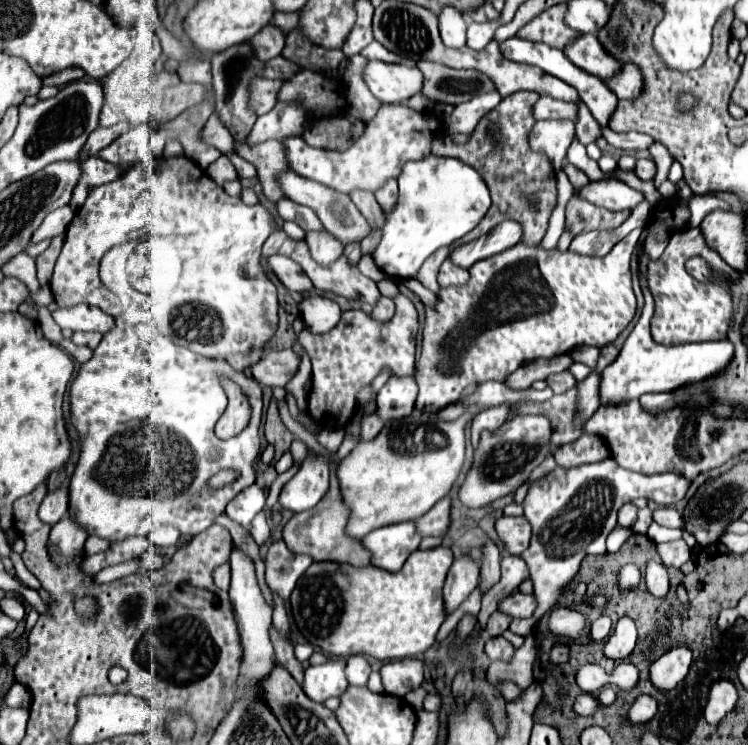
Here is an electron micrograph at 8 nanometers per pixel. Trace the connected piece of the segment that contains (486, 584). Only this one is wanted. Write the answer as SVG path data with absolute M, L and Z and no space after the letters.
M488 540L484 544L484 560L482 560L482 580L478 584L478 588L482 590L482 594L486 594L496 582L500 580L500 554L498 548L492 540Z

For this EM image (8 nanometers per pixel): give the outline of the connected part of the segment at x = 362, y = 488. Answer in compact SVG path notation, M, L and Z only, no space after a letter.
M418 416L390 420L374 440L362 440L344 460L340 460L336 478L342 500L350 510L346 534L354 540L362 540L376 528L420 518L444 498L462 470L464 424L464 418L454 422L434 418L426 430L420 430L418 440Z

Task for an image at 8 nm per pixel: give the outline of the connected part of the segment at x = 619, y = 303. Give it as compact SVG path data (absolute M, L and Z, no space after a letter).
M642 230L630 232L604 258L588 258L574 252L544 250L540 246L526 246L520 242L496 256L472 264L470 282L466 286L452 286L438 292L436 310L426 308L424 344L416 382L420 394L416 408L420 412L438 412L446 402L458 400L462 390L470 384L498 380L504 382L524 362L536 358L552 358L570 352L576 344L608 346L630 324L636 312L636 296L632 292L630 260L640 242Z

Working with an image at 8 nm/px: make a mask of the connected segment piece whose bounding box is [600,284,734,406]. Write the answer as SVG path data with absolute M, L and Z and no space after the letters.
M648 285L644 287L645 305L640 320L636 322L634 330L626 338L618 358L608 364L600 374L600 404L602 406L618 406L630 400L640 398L648 392L666 392L676 390L684 384L692 384L698 380L706 380L712 374L718 374L728 366L732 358L732 342L718 340L718 342L700 342L700 344L678 344L678 346L662 346L652 340L650 336L650 322L654 314L654 298Z

